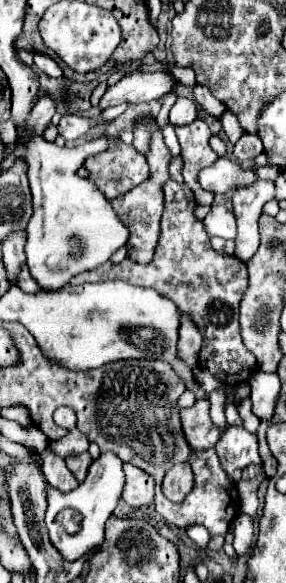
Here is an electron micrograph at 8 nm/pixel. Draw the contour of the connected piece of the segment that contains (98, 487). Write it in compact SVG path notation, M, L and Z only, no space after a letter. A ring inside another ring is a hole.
M102 454L98 460L94 460L88 470L88 476L84 480L84 484L80 484L76 490L70 492L60 492L54 486L46 484L46 500L48 500L48 510L46 510L46 526L48 526L48 534L50 534L50 542L52 546L62 554L62 558L66 562L76 562L82 558L90 558L94 554L98 554L102 550L104 544L104 524L106 520L112 516L120 494L122 494L122 486L124 486L124 472L122 472L122 462L116 460L114 454ZM64 508L74 508L82 514L82 528L78 534L70 536L62 530L62 526L58 526L54 522L56 514Z

